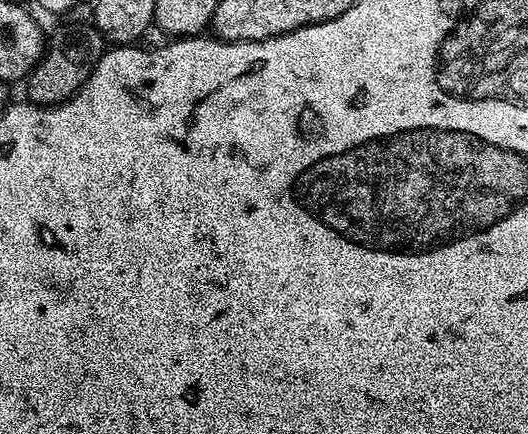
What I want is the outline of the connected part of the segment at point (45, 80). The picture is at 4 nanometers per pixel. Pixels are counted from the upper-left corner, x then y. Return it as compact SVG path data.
M65 23L62 26L62 29L48 34L45 55L27 78L27 97L34 105L60 105L75 96L83 83L87 83L87 79L93 74L93 66L106 51L107 42L96 25Z

